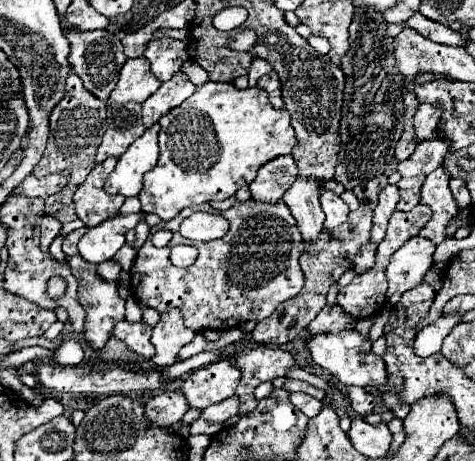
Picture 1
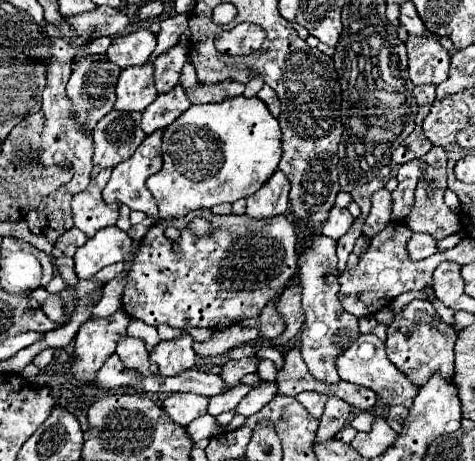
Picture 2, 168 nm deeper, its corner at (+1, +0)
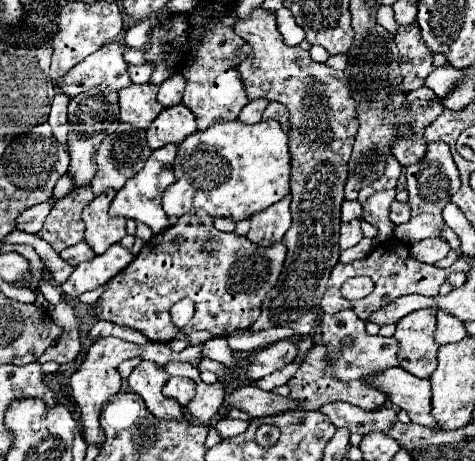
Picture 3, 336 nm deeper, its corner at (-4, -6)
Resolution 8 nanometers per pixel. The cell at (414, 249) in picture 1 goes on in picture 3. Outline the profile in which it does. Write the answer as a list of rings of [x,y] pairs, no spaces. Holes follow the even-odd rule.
[[[427,238],[427,240],[415,242],[409,250],[413,252],[415,260],[423,260],[427,264],[435,264],[437,260],[441,260],[441,258],[445,258],[449,254],[451,246],[443,238]]]

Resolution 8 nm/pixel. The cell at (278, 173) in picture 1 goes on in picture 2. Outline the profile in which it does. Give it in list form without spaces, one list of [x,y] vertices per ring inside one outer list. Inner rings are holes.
[[[276,170],[266,186],[262,186],[258,192],[254,192],[250,198],[246,198],[248,208],[246,214],[252,218],[268,218],[276,214],[284,214],[288,208],[288,192],[290,182],[282,170]]]

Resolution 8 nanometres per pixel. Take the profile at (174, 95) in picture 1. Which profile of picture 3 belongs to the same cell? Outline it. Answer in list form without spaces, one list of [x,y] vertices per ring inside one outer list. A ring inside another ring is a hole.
[[[183,106],[165,108],[147,130],[147,144],[151,150],[163,148],[165,144],[181,144],[189,134],[197,130],[193,112]]]

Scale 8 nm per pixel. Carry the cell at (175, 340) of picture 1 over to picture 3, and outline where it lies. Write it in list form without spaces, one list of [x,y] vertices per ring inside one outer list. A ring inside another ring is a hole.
[[[169,378],[169,382],[163,386],[163,394],[177,400],[181,406],[187,406],[195,396],[195,382],[189,378]]]

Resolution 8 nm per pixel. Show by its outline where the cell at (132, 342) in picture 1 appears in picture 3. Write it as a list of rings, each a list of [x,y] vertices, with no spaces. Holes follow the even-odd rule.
[[[143,360],[129,376],[129,386],[135,394],[139,394],[153,416],[163,420],[187,420],[183,408],[175,400],[167,400],[161,392],[163,384],[171,376],[163,372],[155,362]]]

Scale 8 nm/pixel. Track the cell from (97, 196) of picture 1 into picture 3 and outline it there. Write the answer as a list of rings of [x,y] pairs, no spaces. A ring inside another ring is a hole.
[[[105,190],[83,210],[83,222],[87,226],[85,242],[93,248],[95,254],[103,254],[109,246],[117,244],[127,234],[125,220],[111,218],[107,214],[113,198],[115,198],[115,190]]]

